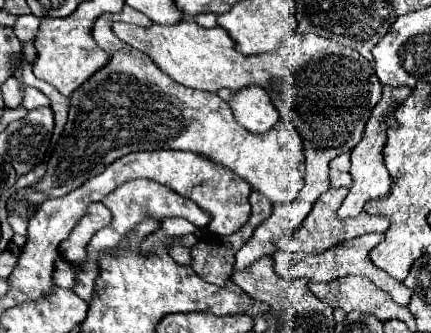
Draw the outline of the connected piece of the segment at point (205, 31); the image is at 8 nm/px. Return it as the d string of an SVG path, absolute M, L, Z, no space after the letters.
M184 20L174 26L152 24L152 28L114 22L112 28L120 40L146 52L164 74L182 86L206 92L218 92L220 88L238 90L250 84L264 88L272 104L280 110L280 118L298 128L306 146L304 188L296 200L288 202L286 208L272 208L270 218L264 220L254 230L252 238L238 250L234 268L246 270L262 256L274 256L278 252L276 240L298 230L316 198L330 188L328 162L338 154L352 150L360 142L368 116L382 94L382 86L372 64L356 50L318 34L294 34L286 38L274 54L244 56L236 50L232 38L220 26L202 28L196 22Z

